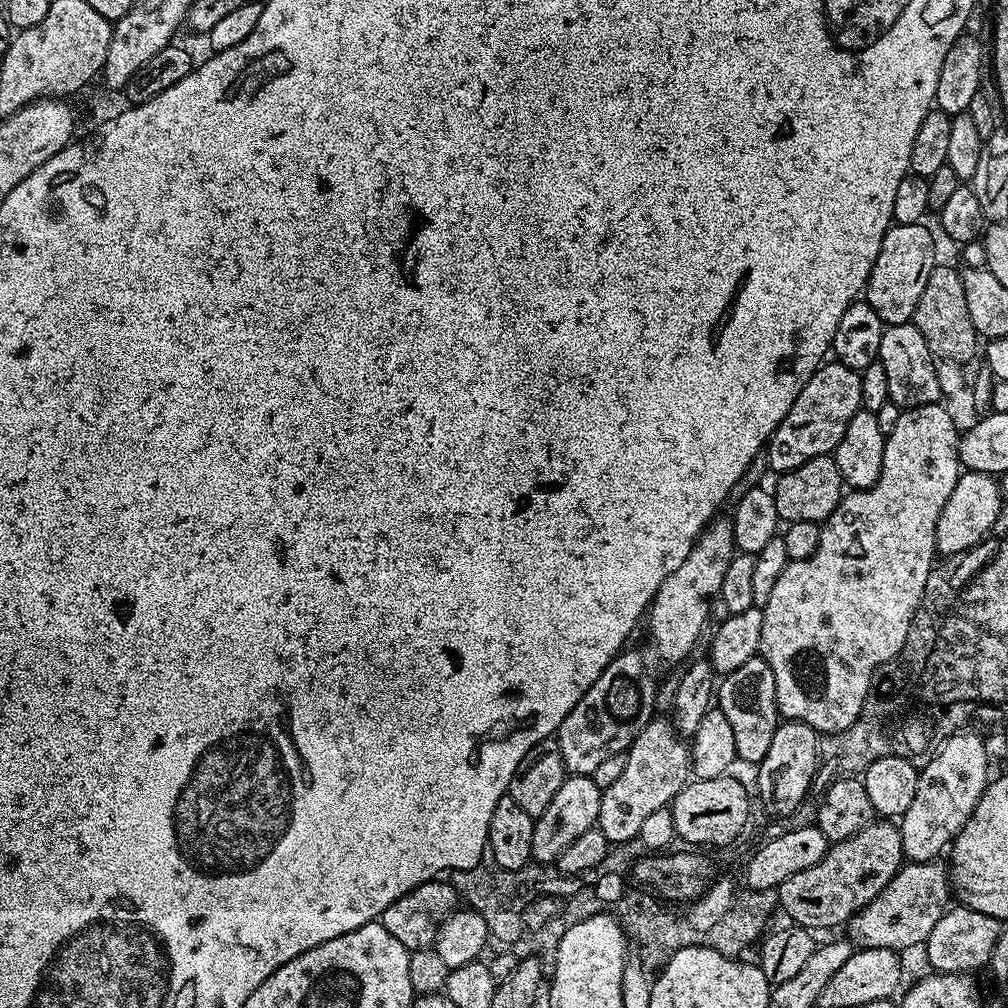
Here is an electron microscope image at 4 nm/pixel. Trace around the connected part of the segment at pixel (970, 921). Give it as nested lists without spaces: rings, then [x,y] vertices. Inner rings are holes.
[[[963,906],[949,907],[938,918],[934,930],[930,930],[922,952],[928,955],[929,969],[932,972],[949,972],[950,974],[976,974],[979,968],[987,969],[992,963],[994,946],[1000,937],[1002,921],[990,914],[982,914],[973,908]]]

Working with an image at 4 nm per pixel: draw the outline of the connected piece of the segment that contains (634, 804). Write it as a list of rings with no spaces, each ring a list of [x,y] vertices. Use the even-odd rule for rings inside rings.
[[[649,719],[626,753],[626,770],[614,781],[614,786],[600,793],[598,827],[609,845],[635,841],[642,822],[654,810],[669,807],[672,800],[690,780],[690,748],[667,719]],[[684,743],[684,744],[683,744]]]

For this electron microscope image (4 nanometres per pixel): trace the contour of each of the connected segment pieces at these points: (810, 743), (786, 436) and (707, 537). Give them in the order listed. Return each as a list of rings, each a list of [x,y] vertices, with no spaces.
[[[797,720],[777,724],[774,742],[770,742],[770,750],[766,750],[766,758],[758,765],[760,773],[756,776],[758,799],[765,813],[788,816],[803,802],[808,788],[813,787],[817,772],[817,741],[817,732],[808,724],[800,724]]]
[[[837,362],[821,364],[810,378],[810,382],[806,382],[806,386],[802,386],[802,394],[798,394],[798,398],[794,398],[794,406],[790,406],[786,418],[782,418],[780,425],[772,432],[766,445],[769,466],[776,471],[776,474],[783,474],[802,466],[802,462],[810,462],[810,458],[835,453],[838,442],[842,442],[842,434],[846,434],[846,426],[850,426],[850,418],[854,418],[854,414],[861,411],[861,398],[862,382],[859,371]]]
[[[713,519],[701,532],[690,554],[686,554],[686,562],[682,562],[682,566],[678,566],[666,582],[662,582],[650,605],[647,620],[652,631],[652,644],[664,660],[687,661],[693,655],[692,647],[708,620],[708,599],[719,597],[722,590],[722,574],[726,574],[726,566],[733,558],[734,545],[731,519],[720,519]]]

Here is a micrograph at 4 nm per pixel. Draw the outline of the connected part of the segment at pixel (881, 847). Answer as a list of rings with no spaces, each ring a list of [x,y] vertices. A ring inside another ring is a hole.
[[[873,822],[858,834],[835,841],[828,852],[810,870],[802,870],[780,885],[779,907],[788,912],[848,912],[855,914],[894,878],[902,866],[904,851],[900,830],[892,822]]]

